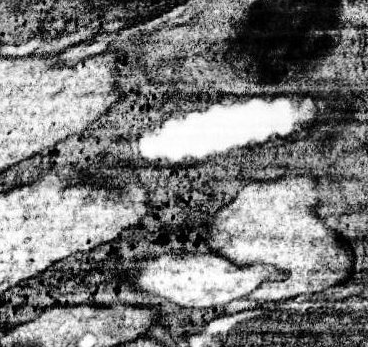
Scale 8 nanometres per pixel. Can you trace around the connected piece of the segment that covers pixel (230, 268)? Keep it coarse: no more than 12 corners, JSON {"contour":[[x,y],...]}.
{"contour":[[161,255],[137,261],[133,287],[181,307],[243,299],[285,279],[271,265]]}

